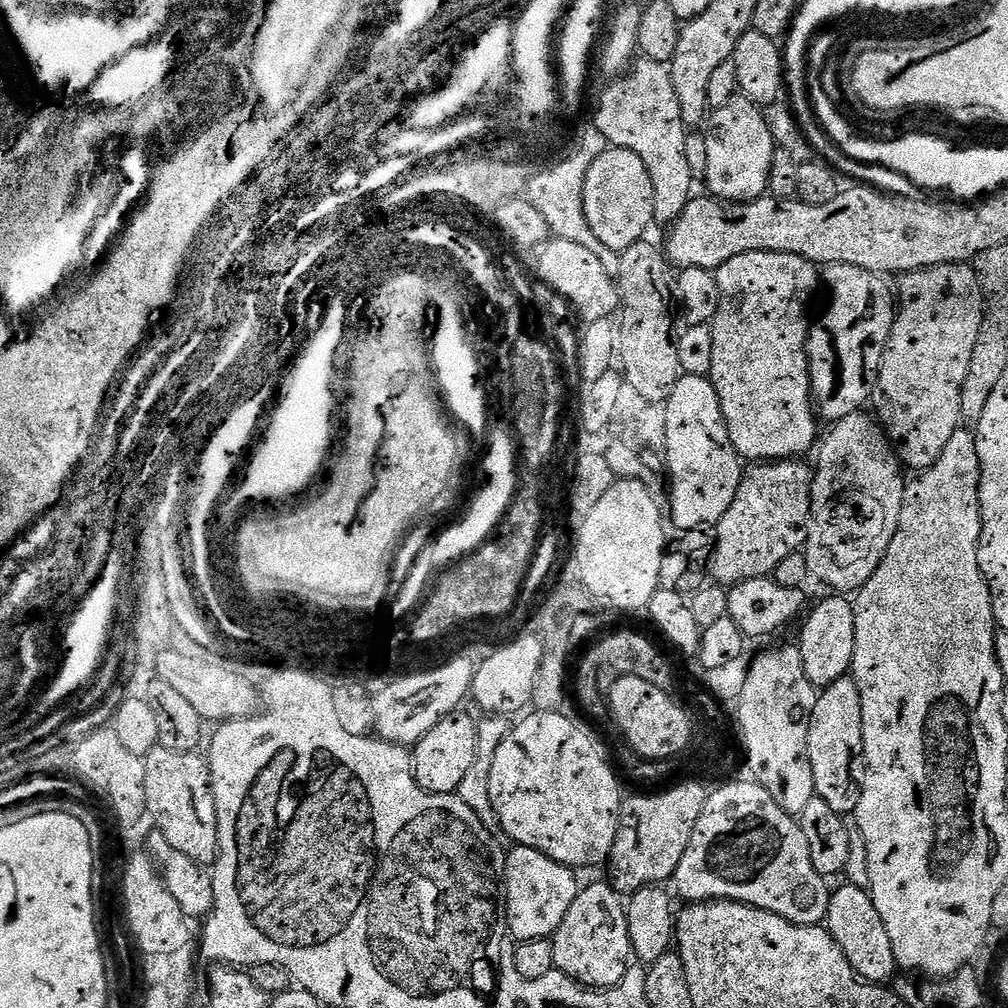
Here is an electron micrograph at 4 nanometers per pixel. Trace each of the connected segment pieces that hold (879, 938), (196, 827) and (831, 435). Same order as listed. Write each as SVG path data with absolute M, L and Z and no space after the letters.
M849 884L843 886L842 890L832 893L826 927L834 942L838 942L842 954L846 954L846 962L854 966L861 980L870 984L887 985L888 979L894 974L897 975L890 934L886 934L882 914L878 914L871 895L865 889Z
M157 747L143 757L146 770L147 815L152 816L155 831L163 834L174 850L186 854L194 862L215 865L220 853L218 842L218 810L212 789L212 769L199 751L179 752Z
M861 410L850 414L846 418L835 421L831 425L832 428L828 432L828 437L819 445L820 461L814 464L814 475L812 477L812 528L808 532L808 543L804 545L802 551L806 562L810 566L812 576L820 579L822 583L836 594L855 594L859 592L866 582L870 582L870 578L874 574L874 570L878 570L878 566L882 562L882 558L886 554L886 550L890 550L890 542L894 542L894 534L898 530L898 518L902 518L902 502L904 501L904 485L906 483L906 472L900 462L900 457L896 454L896 449L892 447L888 436L884 433L884 429L871 415L867 416L867 411Z

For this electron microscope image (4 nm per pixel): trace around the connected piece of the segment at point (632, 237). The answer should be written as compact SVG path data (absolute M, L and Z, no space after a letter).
M609 147L608 150L590 166L585 176L585 214L595 237L608 246L610 250L625 252L634 242L645 239L649 235L648 227L654 224L654 186L650 186L650 174L646 174L646 166L638 154L630 150Z

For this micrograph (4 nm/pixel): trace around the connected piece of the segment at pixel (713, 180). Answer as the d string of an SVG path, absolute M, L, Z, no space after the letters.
M737 94L726 106L715 109L703 129L706 138L706 187L717 200L746 204L768 192L770 166L776 153L776 140L770 134L761 105Z

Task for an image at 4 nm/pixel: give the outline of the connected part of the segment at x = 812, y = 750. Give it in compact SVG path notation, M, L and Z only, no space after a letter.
M845 678L823 689L816 697L808 739L810 766L814 770L816 795L836 812L855 813L860 801L857 777L852 777L852 763L864 755L862 738L862 694L855 680Z

